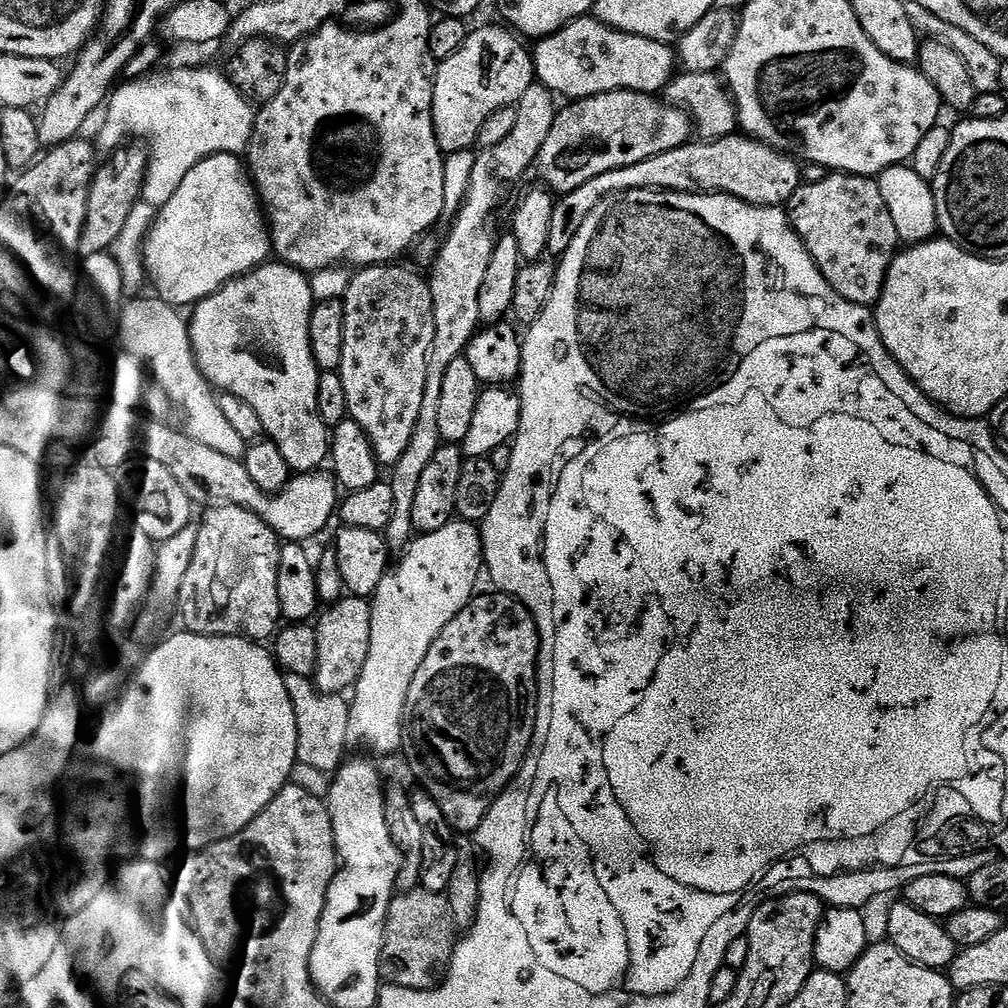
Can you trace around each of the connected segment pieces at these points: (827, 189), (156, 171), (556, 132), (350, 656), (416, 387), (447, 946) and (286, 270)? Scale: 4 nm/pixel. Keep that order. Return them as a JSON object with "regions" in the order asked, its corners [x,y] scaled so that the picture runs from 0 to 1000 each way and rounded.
{"regions":[[[[825,171],[818,175],[821,176],[811,183],[795,182],[794,188],[781,200],[782,220],[792,236],[796,236],[800,248],[804,248],[804,256],[808,256],[812,268],[815,268],[819,280],[823,280],[831,293],[848,302],[867,304],[873,299],[879,272],[895,246],[887,216],[883,216],[883,208],[879,208],[872,178],[848,175],[842,171]]],[[[206,67],[163,70],[120,82],[110,92],[111,116],[99,131],[100,148],[114,149],[132,137],[145,141],[149,148],[145,194],[152,200],[162,200],[177,192],[177,185],[181,185],[185,173],[196,161],[221,151],[245,152],[256,112],[251,100],[236,90],[221,70],[209,71]]],[[[613,89],[586,95],[580,99],[569,99],[553,110],[550,125],[546,125],[546,134],[538,141],[536,155],[531,166],[536,167],[536,175],[541,184],[549,191],[559,192],[565,188],[573,188],[585,177],[593,177],[593,173],[601,173],[601,169],[613,169],[621,165],[629,165],[629,161],[641,161],[641,157],[649,157],[653,153],[661,153],[661,149],[669,149],[673,145],[684,142],[688,135],[688,124],[686,115],[677,107],[670,107],[662,99],[646,91],[626,91]]],[[[345,589],[316,608],[317,619],[313,620],[316,635],[316,659],[312,676],[318,686],[344,688],[344,683],[346,686],[359,669],[367,647],[368,607],[368,598],[362,592]]],[[[396,261],[388,262],[371,262],[361,264],[356,267],[357,271],[349,274],[347,284],[343,288],[343,292],[339,296],[343,307],[343,324],[341,327],[341,351],[339,359],[335,366],[339,381],[343,383],[343,393],[345,399],[345,410],[348,416],[355,419],[355,423],[359,423],[362,430],[369,438],[369,443],[373,446],[373,453],[381,462],[392,462],[394,458],[403,450],[403,446],[407,442],[407,437],[411,435],[411,423],[415,423],[415,411],[419,411],[419,395],[423,391],[423,375],[425,374],[425,356],[429,350],[431,343],[431,292],[429,291],[429,283],[424,277],[421,278],[409,266],[396,266]]],[[[414,879],[410,885],[398,884],[396,888],[390,892],[389,902],[385,905],[385,919],[383,922],[383,964],[385,964],[389,969],[387,969],[388,975],[398,976],[401,980],[410,980],[411,982],[427,982],[428,980],[434,980],[436,976],[439,976],[442,969],[444,969],[444,964],[448,960],[448,951],[452,945],[452,938],[454,936],[454,922],[452,916],[450,915],[450,903],[446,899],[443,888],[439,884],[430,883],[420,879]]],[[[263,260],[258,265],[245,270],[243,274],[235,274],[233,278],[229,278],[223,286],[218,286],[211,294],[205,294],[193,303],[191,313],[188,313],[188,324],[190,326],[190,342],[194,347],[194,354],[198,359],[198,366],[202,368],[202,374],[206,376],[206,380],[215,386],[232,390],[244,399],[248,399],[248,403],[252,403],[252,407],[256,407],[256,415],[260,415],[262,420],[262,428],[280,446],[280,452],[284,454],[289,461],[291,469],[301,470],[303,468],[312,468],[318,463],[317,460],[326,455],[327,452],[327,426],[321,420],[317,413],[317,370],[318,362],[310,350],[310,339],[308,337],[308,323],[310,309],[312,307],[312,293],[310,290],[309,277],[296,266],[281,260]]]]}

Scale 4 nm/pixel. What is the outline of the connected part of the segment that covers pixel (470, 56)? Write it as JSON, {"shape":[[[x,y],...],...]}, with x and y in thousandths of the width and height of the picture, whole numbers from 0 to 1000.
{"shape":[[[469,27],[458,50],[436,61],[429,120],[435,145],[441,153],[465,150],[472,143],[482,117],[486,117],[490,109],[511,105],[532,79],[529,53],[520,49],[521,41],[511,31],[500,28]]]}

